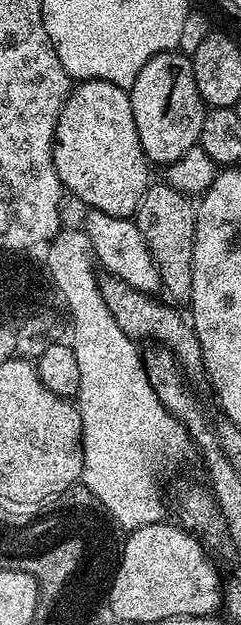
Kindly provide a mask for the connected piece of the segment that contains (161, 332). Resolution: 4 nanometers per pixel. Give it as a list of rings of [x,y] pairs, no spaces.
[[[108,276],[105,279],[100,282],[100,291],[114,320],[118,320],[118,328],[122,328],[122,332],[126,332],[126,336],[130,336],[134,340],[153,338],[156,341],[153,343],[159,344],[163,349],[171,350],[173,357],[176,358],[177,366],[189,379],[203,379],[206,374],[204,357],[202,348],[198,344],[198,336],[192,331],[191,321],[185,315],[183,318],[176,311],[179,309],[175,305],[169,304],[167,301],[159,302],[159,297],[136,291],[127,286],[120,278]]]

